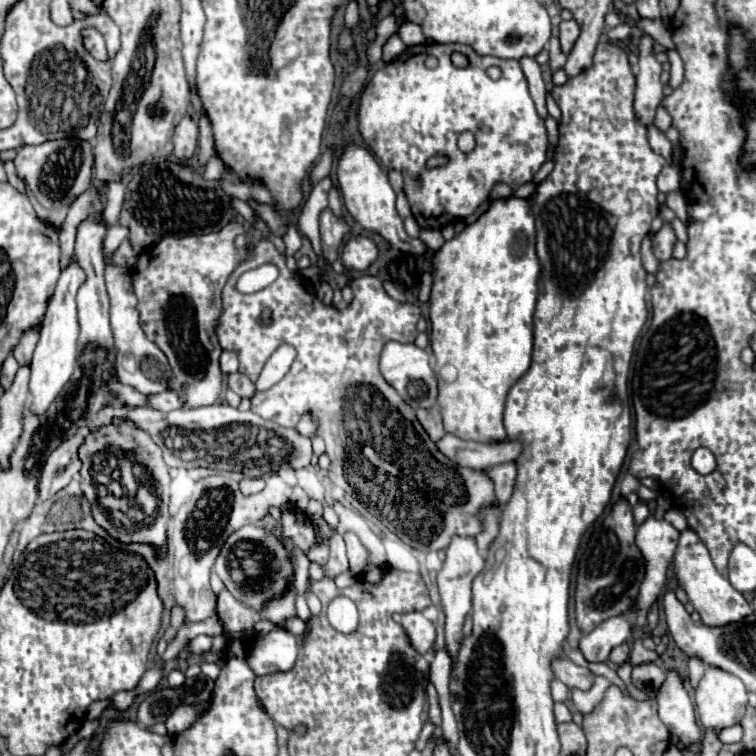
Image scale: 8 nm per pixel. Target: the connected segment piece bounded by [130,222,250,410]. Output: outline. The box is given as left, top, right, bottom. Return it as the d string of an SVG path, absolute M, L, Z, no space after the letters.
M230 222L226 224L220 232L212 232L212 234L202 234L202 236L182 236L182 238L174 238L174 236L166 236L164 240L160 240L160 244L156 244L154 248L150 248L150 258L148 258L148 266L134 266L132 272L132 290L136 294L136 310L140 312L140 326L144 330L144 334L148 336L148 340L152 340L168 358L172 376L168 380L168 388L180 396L182 408L200 408L200 406L208 406L208 404L216 404L220 400L222 394L222 372L218 366L218 358L222 354L222 348L216 340L216 324L218 324L218 316L222 312L222 288L228 280L228 276L232 274L232 270L240 264L240 260L244 260L248 256L248 248L238 248L234 246L234 236L242 234L246 228L238 222Z

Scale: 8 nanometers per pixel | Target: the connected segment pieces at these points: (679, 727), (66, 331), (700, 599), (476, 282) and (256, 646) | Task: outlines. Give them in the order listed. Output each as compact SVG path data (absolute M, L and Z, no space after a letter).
M676 670L666 672L666 680L656 694L658 716L666 724L666 728L682 740L682 744L690 746L702 740L702 728L694 720L694 706L684 688L684 682Z
M72 262L62 272L56 292L48 304L48 312L42 322L40 340L38 340L38 346L34 350L34 358L30 364L30 368L32 368L30 396L32 396L32 400L30 400L28 412L34 416L44 416L44 412L50 408L52 402L56 402L56 396L60 396L60 392L64 390L64 384L68 384L68 380L74 372L76 342L78 342L78 334L80 334L78 312L76 312L76 292L82 282L84 282L84 270L76 262Z
M684 530L680 534L678 550L674 554L674 574L678 578L678 586L686 592L688 600L692 602L696 612L702 616L704 624L726 626L730 622L738 622L744 616L752 614L752 608L746 602L746 598L738 590L734 590L732 584L722 574L718 574L708 554L708 548L702 544L702 540L692 530Z
M508 196L490 202L490 208L474 222L468 224L452 240L444 242L432 256L436 270L432 296L430 296L430 322L432 322L432 350L436 358L436 372L452 364L456 368L454 380L438 378L438 404L444 418L446 432L462 440L476 442L504 442L506 432L502 412L508 390L528 370L532 362L532 314L538 298L540 264L534 250L534 216L526 198Z
M284 630L258 636L248 652L248 664L256 676L290 670L296 662L296 638Z

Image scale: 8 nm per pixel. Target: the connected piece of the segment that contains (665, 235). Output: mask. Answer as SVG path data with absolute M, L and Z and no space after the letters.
M664 224L664 228L660 228L660 230L656 232L656 236L652 238L652 252L654 252L654 256L656 256L660 262L672 258L674 240L676 240L676 234L674 234L674 230L672 230L670 224Z

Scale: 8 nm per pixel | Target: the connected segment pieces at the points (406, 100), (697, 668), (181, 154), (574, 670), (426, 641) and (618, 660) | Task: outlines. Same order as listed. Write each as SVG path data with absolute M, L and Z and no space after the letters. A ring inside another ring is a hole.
M418 44L418 46L410 46L406 48L394 62L388 62L384 68L380 68L372 78L370 82L366 84L364 92L362 92L362 98L360 98L362 106L360 106L360 112L358 112L358 124L360 124L360 134L364 138L364 142L368 144L368 148L374 152L374 146L376 146L376 158L380 160L380 164L386 168L386 170L400 170L402 176L404 176L404 194L412 206L412 214L416 218L416 222L422 226L422 228L444 228L448 222L456 220L456 218L466 218L470 216L484 200L490 198L490 190L496 182L506 182L512 190L516 190L518 186L522 186L524 182L530 182L532 176L538 172L540 164L546 160L546 152L548 152L548 138L546 138L546 126L544 126L544 120L538 116L536 108L534 108L534 102L528 94L528 84L526 84L526 76L518 64L518 60L500 60L500 58L494 58L494 56L480 56L476 54L472 48L468 48L466 44ZM452 52L462 52L470 58L470 64L468 68L456 68L452 62L450 62L450 56ZM428 58L434 58L436 60L436 66L428 66ZM488 66L500 66L502 68L502 78L498 80L490 80L486 76L486 68ZM462 132L472 132L474 138L476 138L476 146L470 154L464 154L458 150L456 146L456 140ZM434 154L446 154L450 160L448 164L444 166L438 166L438 168L426 168L426 160Z
M690 658L688 660L688 670L690 670L690 684L692 684L692 688L696 688L696 684L700 682L706 666L698 658Z
M184 116L174 130L174 152L172 154L180 162L186 162L194 156L196 146L198 146L198 124L190 116Z
M556 658L552 662L552 670L558 680L562 680L566 686L578 688L578 690L590 690L594 684L594 678L596 678L594 672L590 672L588 668L576 666L568 658Z
M422 612L404 614L404 616L400 618L400 624L404 626L404 632L406 632L410 644L412 644L420 654L426 654L426 652L434 646L434 638L436 638L434 624L432 624Z
M620 644L620 646L616 646L616 648L610 652L610 662L614 662L614 664L624 664L624 662L628 660L628 654L630 654L628 644Z

